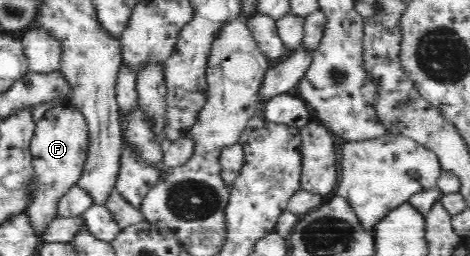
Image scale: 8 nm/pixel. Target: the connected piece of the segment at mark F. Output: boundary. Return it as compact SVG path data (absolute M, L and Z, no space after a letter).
M59 103L56 107L46 111L42 119L37 121L30 151L33 157L35 181L31 189L30 203L25 215L33 226L35 233L53 217L59 215L58 205L62 196L77 185L88 160L90 147L90 130L85 117L74 107L66 103Z

